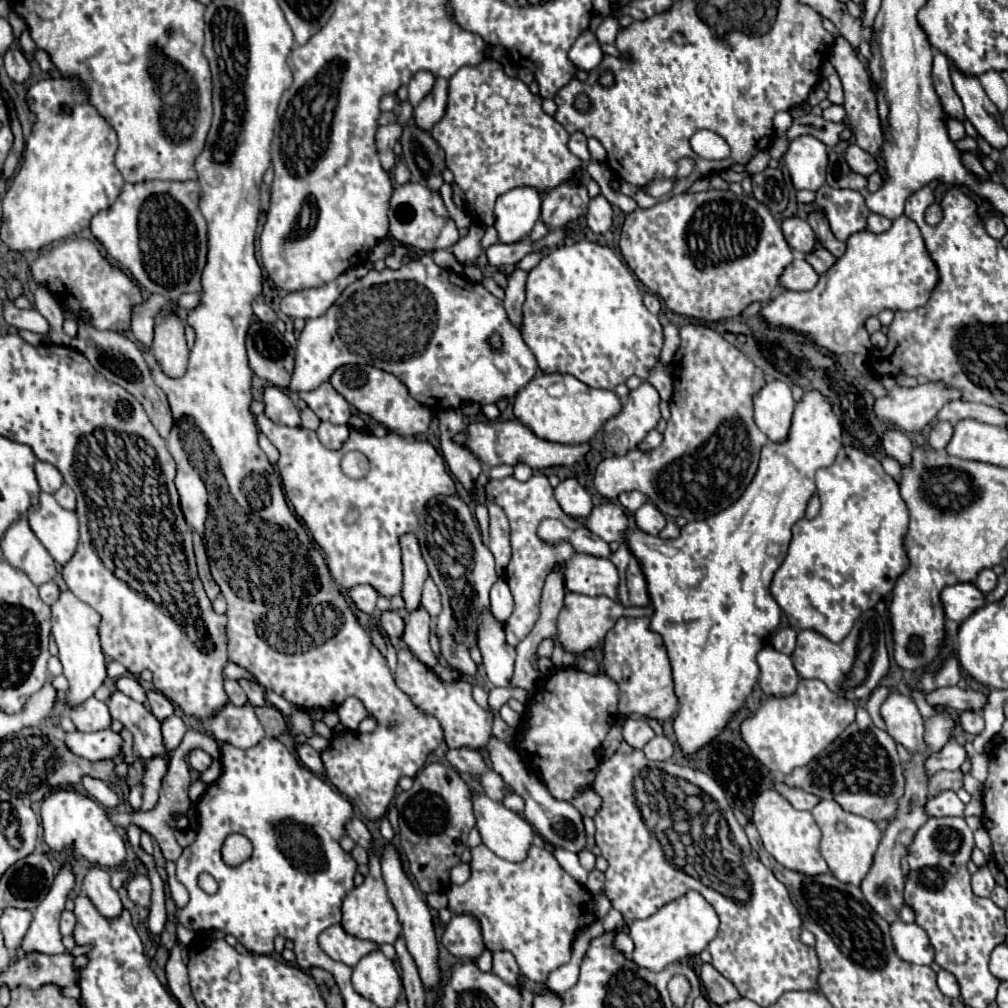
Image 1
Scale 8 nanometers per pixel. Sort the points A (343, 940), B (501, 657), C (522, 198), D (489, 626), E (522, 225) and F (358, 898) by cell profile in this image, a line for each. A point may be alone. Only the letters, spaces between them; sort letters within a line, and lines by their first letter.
A
B D
C E
F

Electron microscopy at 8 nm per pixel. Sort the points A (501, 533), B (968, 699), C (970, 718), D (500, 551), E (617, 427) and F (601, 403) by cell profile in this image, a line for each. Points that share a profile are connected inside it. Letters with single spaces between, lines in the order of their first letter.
A D
B
C
E
F

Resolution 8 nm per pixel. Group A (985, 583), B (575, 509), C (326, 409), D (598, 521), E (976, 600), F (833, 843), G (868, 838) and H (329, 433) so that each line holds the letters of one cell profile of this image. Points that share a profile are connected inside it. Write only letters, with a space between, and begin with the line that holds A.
A
B
C
D
E
F G
H

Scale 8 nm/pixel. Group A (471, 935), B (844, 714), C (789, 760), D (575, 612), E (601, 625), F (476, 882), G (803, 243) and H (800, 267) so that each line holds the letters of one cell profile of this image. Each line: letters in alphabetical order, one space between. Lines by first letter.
A
B C
D E
F
G
H

